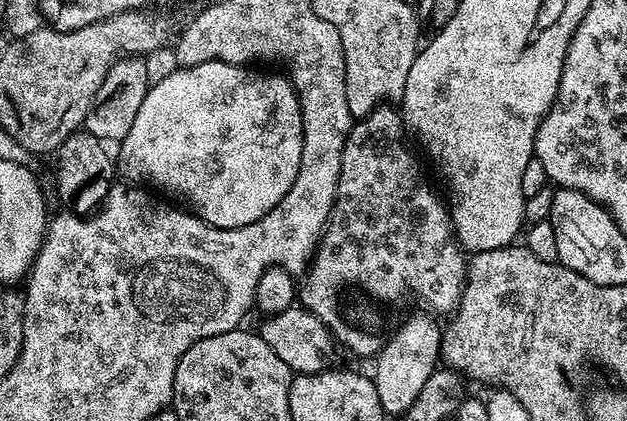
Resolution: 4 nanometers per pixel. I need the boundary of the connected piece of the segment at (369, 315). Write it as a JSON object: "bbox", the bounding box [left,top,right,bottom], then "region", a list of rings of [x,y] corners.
{"bbox":[297,106,469,357],"region":[[[394,106],[375,107],[348,133],[341,177],[327,228],[297,287],[298,302],[329,328],[340,348],[348,347],[355,355],[370,357],[378,356],[379,350],[388,341],[387,310],[397,306],[410,291],[428,307],[424,307],[428,312],[454,312],[463,295],[463,286],[467,284],[469,262],[464,248],[459,246],[455,237],[448,204],[441,195],[439,200],[438,193],[427,184],[419,168],[419,159],[411,148],[412,140],[402,114],[391,107]]]}

